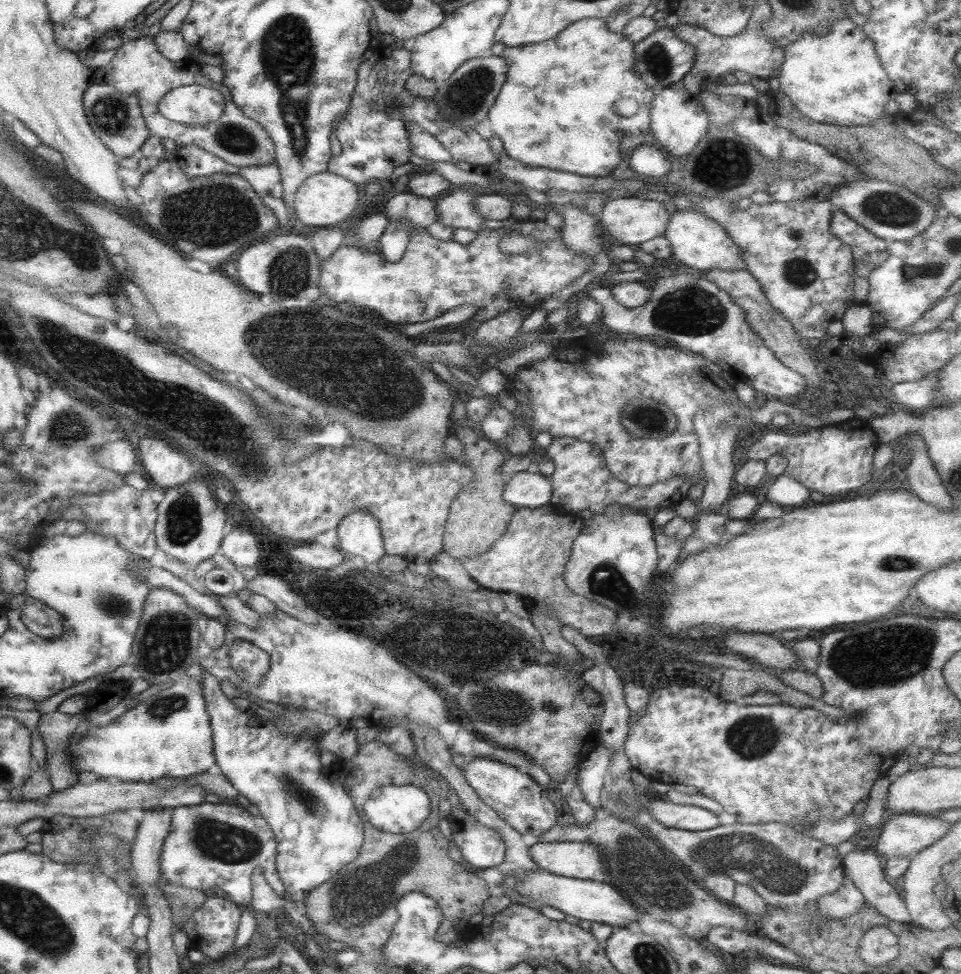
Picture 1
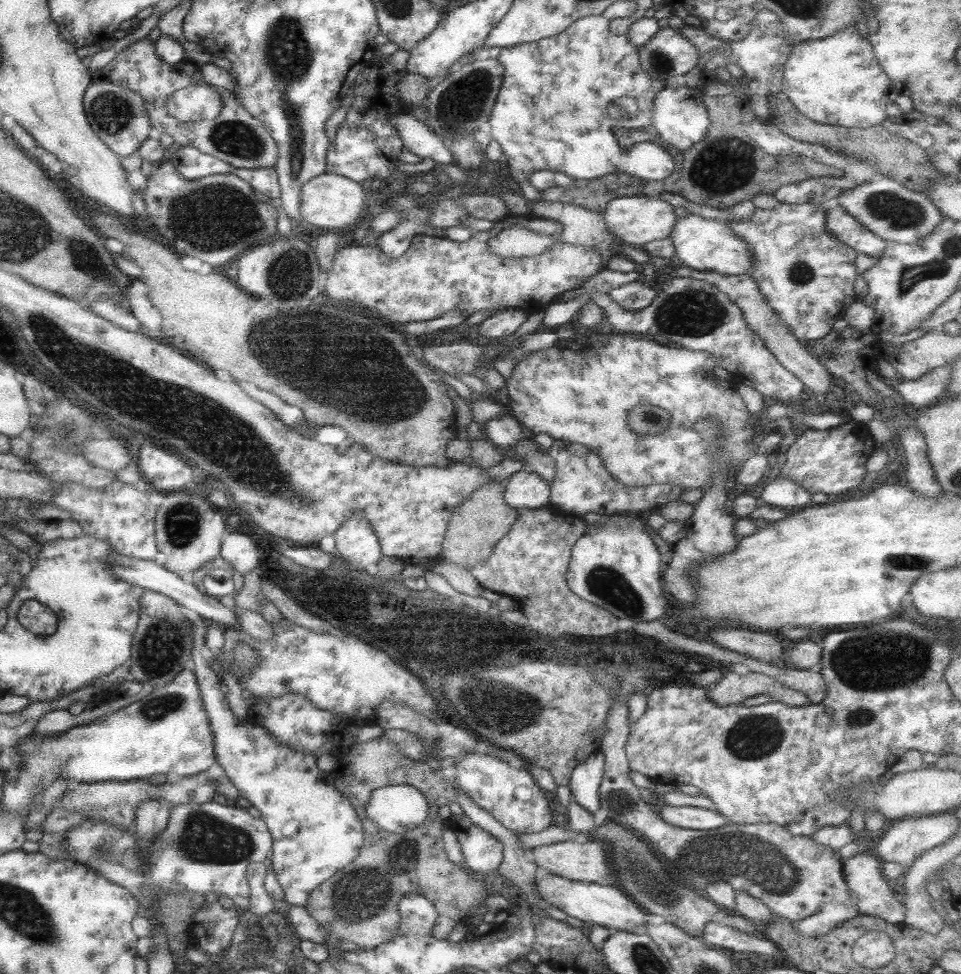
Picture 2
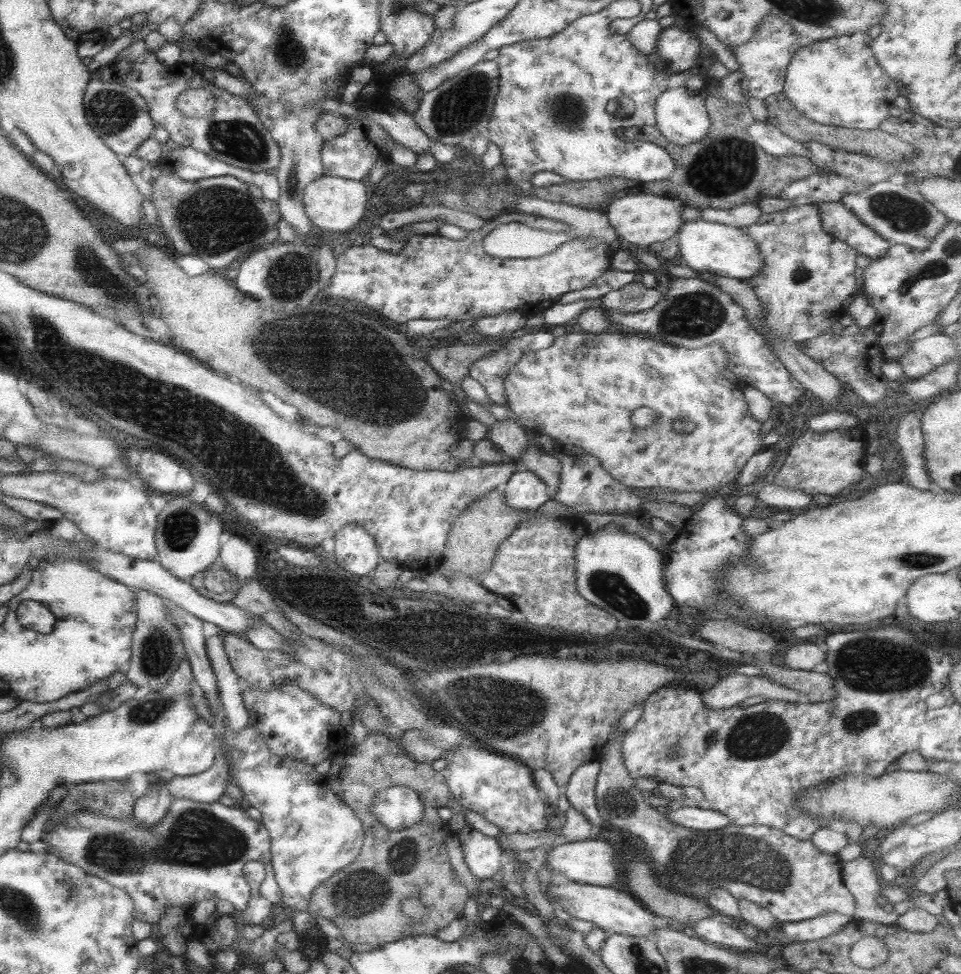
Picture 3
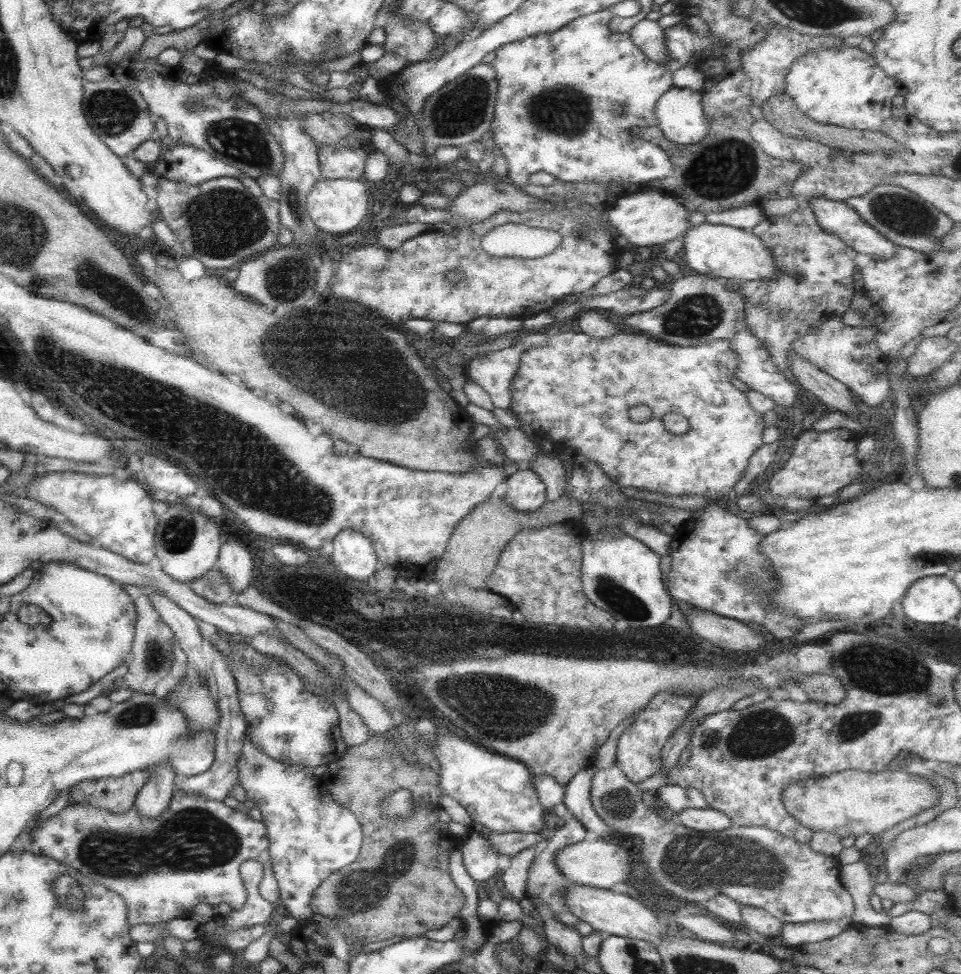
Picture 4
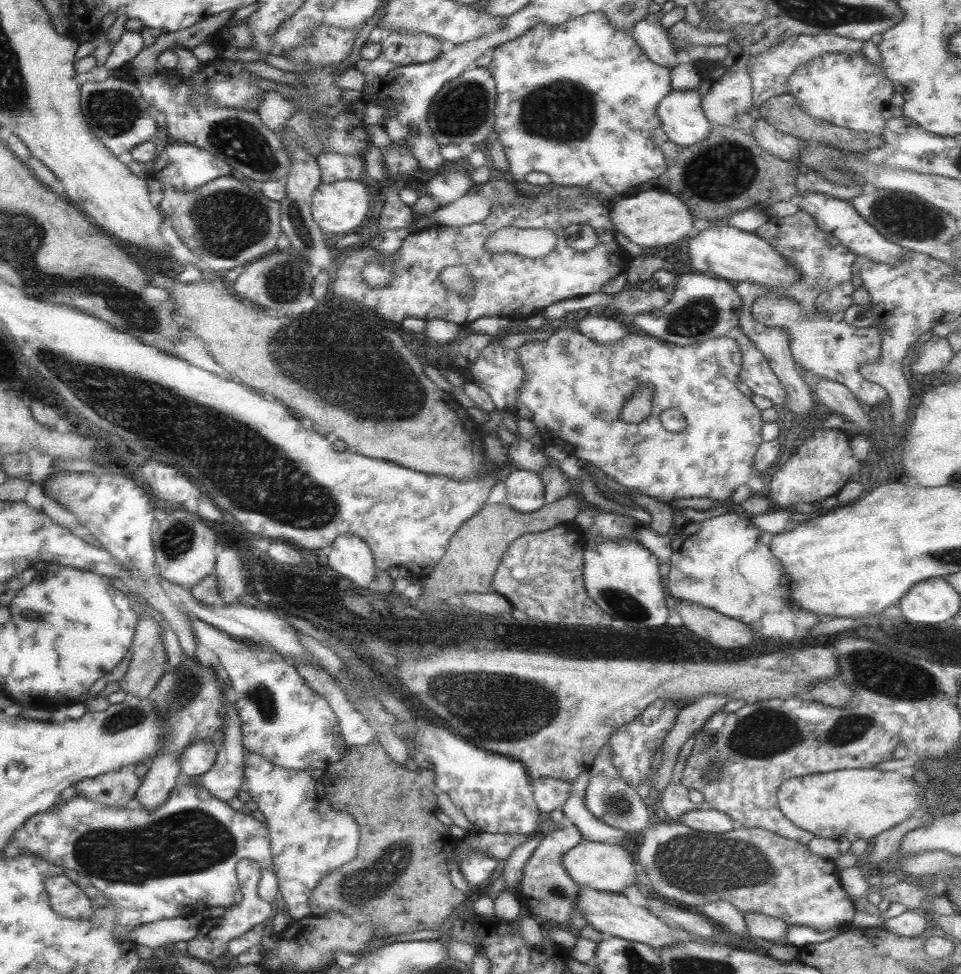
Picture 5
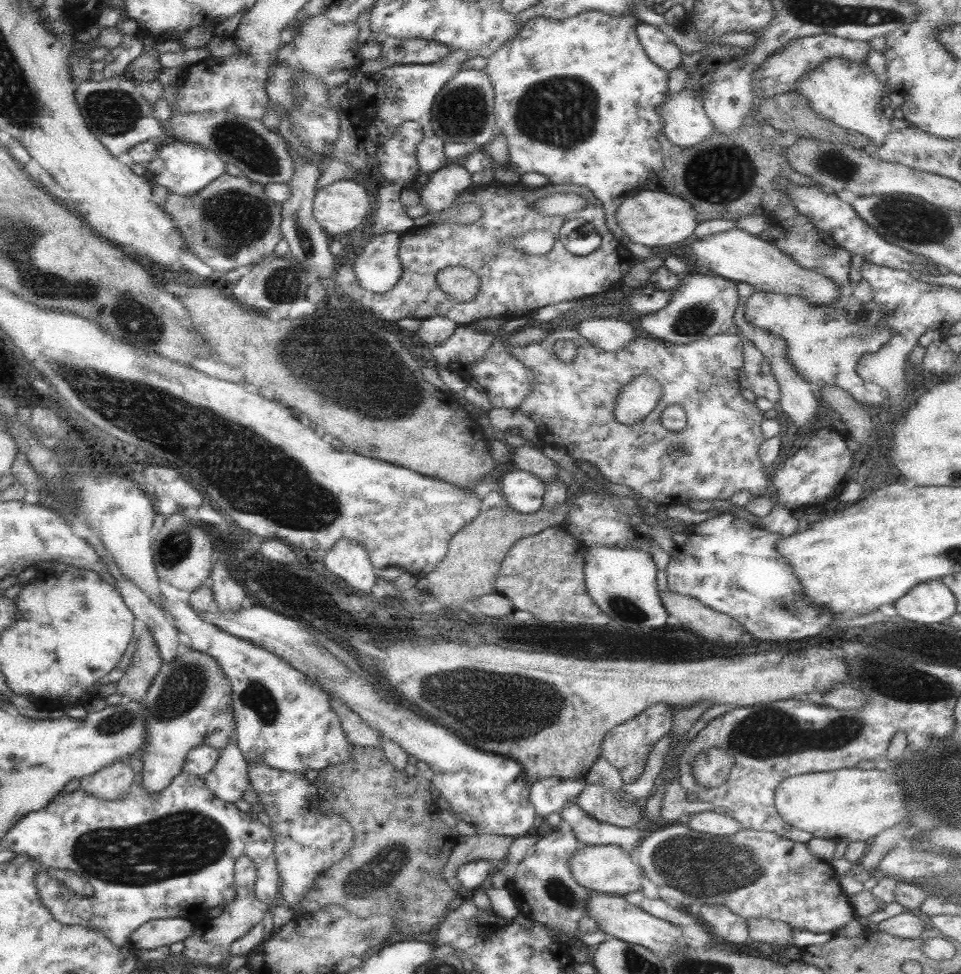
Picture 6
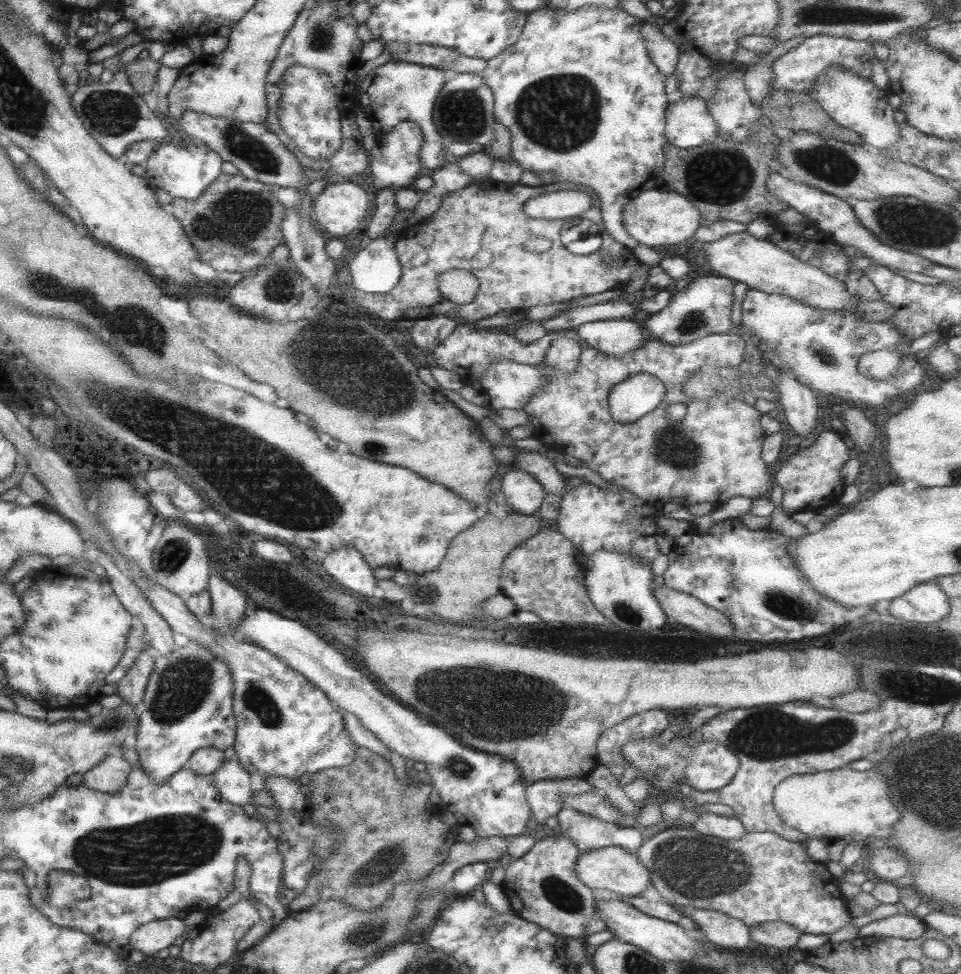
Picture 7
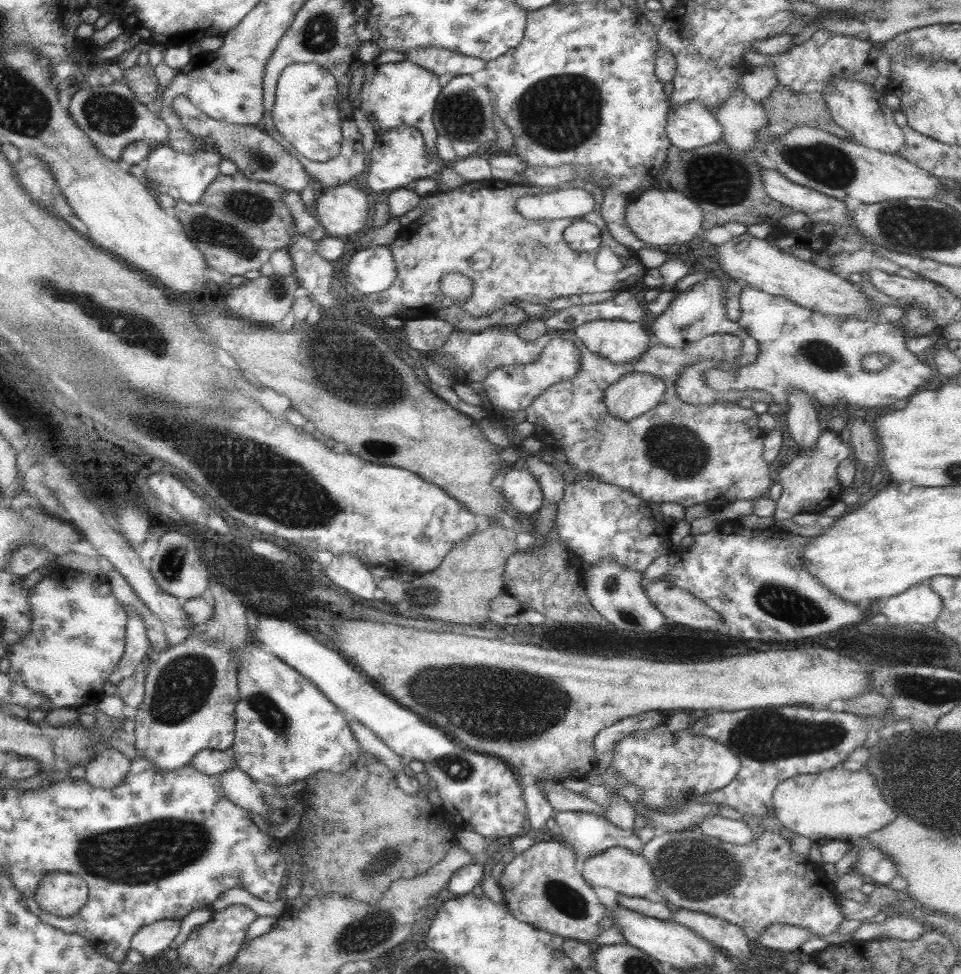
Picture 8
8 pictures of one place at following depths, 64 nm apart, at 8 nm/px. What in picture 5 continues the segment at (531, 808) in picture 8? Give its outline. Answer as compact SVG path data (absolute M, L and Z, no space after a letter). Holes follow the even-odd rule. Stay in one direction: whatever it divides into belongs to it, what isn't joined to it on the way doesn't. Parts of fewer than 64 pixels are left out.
M537 777L530 783L533 802L542 816L553 810L559 810L563 806L563 802L569 798L570 782L549 777Z

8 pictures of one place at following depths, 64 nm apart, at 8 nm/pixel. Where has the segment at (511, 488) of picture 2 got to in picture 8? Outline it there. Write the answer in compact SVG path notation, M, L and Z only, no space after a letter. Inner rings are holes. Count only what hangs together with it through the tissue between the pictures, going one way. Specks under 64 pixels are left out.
M523 468L509 470L504 475L500 493L502 498L521 514L529 515L543 503L537 481Z

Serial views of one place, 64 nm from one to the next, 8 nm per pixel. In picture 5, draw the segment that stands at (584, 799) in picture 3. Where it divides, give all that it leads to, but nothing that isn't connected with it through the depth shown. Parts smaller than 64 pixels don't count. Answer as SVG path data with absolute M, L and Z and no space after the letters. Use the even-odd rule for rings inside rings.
M585 771L570 782L569 798L559 809L563 816L571 822L571 826L575 826L575 830L581 834L582 841L622 845L624 840L635 840L635 836L607 826L586 810L583 796L590 777L588 771Z

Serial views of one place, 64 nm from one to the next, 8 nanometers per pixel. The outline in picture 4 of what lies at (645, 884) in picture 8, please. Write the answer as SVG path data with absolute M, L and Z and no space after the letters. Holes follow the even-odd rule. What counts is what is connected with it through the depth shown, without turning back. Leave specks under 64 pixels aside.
M595 840L595 842L580 841L571 846L557 850L554 856L555 867L568 885L589 886L591 888L609 889L617 883L628 883L631 871L631 859L627 852L617 844Z

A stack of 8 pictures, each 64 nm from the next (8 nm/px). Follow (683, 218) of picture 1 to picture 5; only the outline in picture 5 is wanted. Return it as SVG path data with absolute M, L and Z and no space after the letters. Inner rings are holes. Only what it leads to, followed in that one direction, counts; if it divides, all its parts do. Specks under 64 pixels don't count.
M714 226L693 231L684 241L689 266L697 272L710 274L734 284L752 282L761 286L786 287L798 279L798 272L789 266L773 247L754 232L742 231L732 226Z

